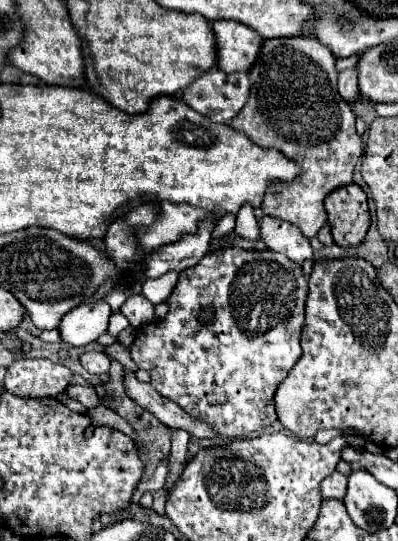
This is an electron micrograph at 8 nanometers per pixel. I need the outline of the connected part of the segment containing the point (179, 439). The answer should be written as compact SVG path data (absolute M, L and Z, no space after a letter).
M167 428L169 434L171 434L171 474L167 478L167 484L165 488L171 488L173 482L179 478L179 474L183 472L183 464L185 464L185 458L187 458L187 444L189 444L189 438L191 434L183 428Z

